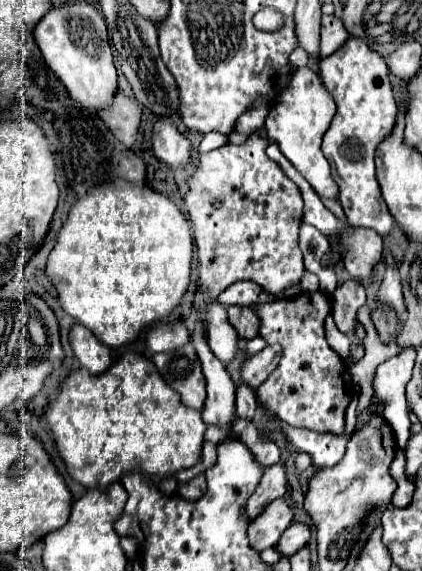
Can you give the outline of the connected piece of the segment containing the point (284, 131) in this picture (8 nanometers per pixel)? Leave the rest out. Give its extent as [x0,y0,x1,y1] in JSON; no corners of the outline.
[265,67,339,199]

